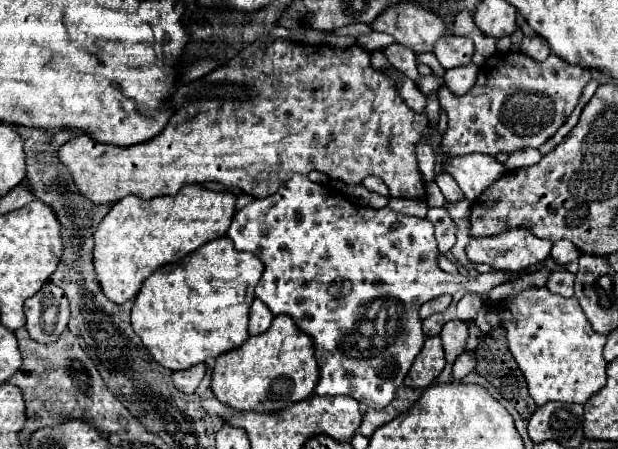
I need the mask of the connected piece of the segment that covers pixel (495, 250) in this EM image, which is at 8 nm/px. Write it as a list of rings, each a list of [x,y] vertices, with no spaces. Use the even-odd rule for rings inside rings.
[[[509,229],[497,237],[471,237],[465,253],[471,263],[519,271],[549,257],[553,243],[533,237],[529,229]]]

